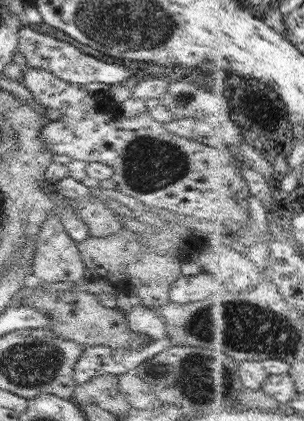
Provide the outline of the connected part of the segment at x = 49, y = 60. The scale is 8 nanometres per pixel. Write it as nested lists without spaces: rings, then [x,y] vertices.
[[[23,25],[20,28],[19,45],[17,51],[25,57],[26,65],[30,67],[40,67],[48,69],[59,79],[85,85],[87,83],[99,82],[109,85],[119,84],[133,76],[133,71],[125,68],[123,65],[108,63],[99,60],[90,54],[81,52],[70,42],[55,38],[51,32],[35,31]]]

